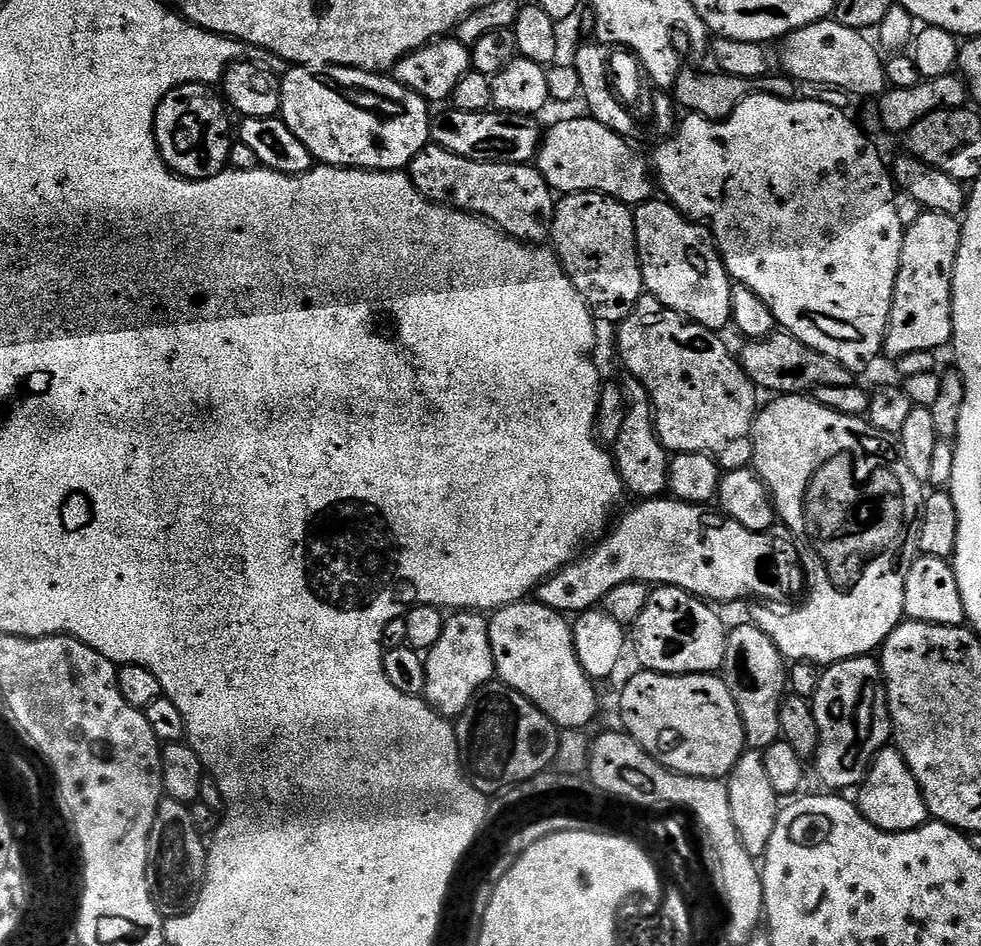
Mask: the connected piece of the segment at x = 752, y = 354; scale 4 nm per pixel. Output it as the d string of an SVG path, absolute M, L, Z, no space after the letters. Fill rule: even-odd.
M783 330L773 332L765 340L754 340L743 346L744 353L738 356L740 367L757 389L765 388L771 394L808 394L817 388L846 383L845 369L836 365L834 358L818 354L818 350L806 346L797 336L790 336Z

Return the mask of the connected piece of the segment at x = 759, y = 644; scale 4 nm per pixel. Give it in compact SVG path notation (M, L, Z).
M751 622L734 627L728 634L726 646L726 683L744 727L744 742L749 749L763 750L781 739L780 707L784 704L790 672L778 646L758 626Z

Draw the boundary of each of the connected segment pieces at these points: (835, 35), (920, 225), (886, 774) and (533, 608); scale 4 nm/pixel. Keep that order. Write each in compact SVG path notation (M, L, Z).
M834 18L819 20L786 37L783 71L800 84L839 88L849 97L884 95L888 79L884 73L885 57L875 43L867 40L859 28L842 26Z
M926 212L914 222L914 226L904 229L902 258L898 278L894 286L892 309L888 319L888 329L884 335L883 355L899 358L906 354L936 352L952 338L952 275L956 269L956 259L960 249L961 221L955 216Z
M885 746L876 754L872 767L859 785L860 800L858 807L863 816L876 828L884 832L909 832L929 823L930 813L928 799L920 788L920 783L904 761L900 749L895 746Z
M539 602L507 604L505 608L495 609L491 613L488 620L488 637L499 683L518 690L518 694L522 694L538 710L547 714L557 728L587 729L587 724L596 716L597 685L588 677L586 670L582 670L582 662L578 662L578 654L574 650L572 626L566 619L565 613L555 612Z

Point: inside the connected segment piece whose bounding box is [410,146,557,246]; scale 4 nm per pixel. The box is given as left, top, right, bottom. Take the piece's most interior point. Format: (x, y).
(515, 198)

